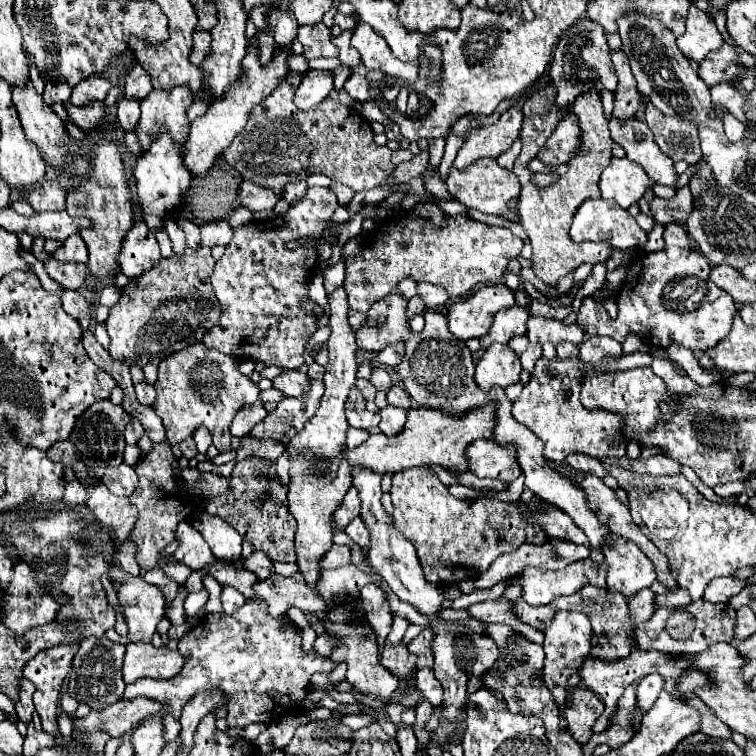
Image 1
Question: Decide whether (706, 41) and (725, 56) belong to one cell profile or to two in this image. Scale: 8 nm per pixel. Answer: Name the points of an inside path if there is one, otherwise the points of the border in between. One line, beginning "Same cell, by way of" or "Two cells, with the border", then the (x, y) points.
Two cells, with the border (696, 65), (700, 64), (706, 58), (706, 55), (711, 54), (711, 52), (717, 51), (725, 43)

